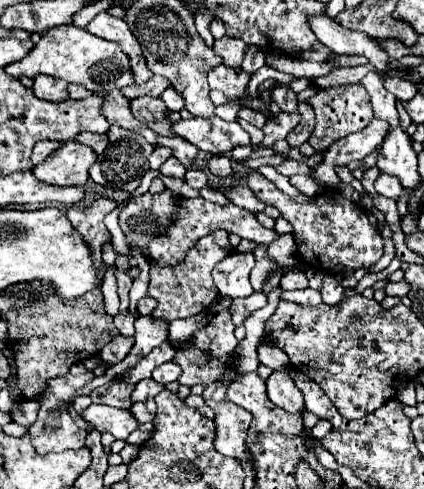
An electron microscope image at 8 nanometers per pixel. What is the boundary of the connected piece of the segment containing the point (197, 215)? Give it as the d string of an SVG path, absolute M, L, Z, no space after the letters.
M186 198L186 200L180 200L180 212L178 212L178 218L172 222L172 226L168 228L168 232L164 236L158 236L154 238L150 244L148 244L148 254L156 260L156 264L160 266L166 266L166 264L178 264L184 260L186 252L190 246L196 244L196 240L200 240L202 236L214 232L216 228L224 228L226 232L234 232L238 234L240 238L246 238L246 240L252 240L256 244L272 244L278 234L274 230L266 230L258 220L256 220L256 214L244 210L244 208L238 208L234 204L228 204L228 206L218 206L218 204L212 204L212 202L206 202L202 198Z

